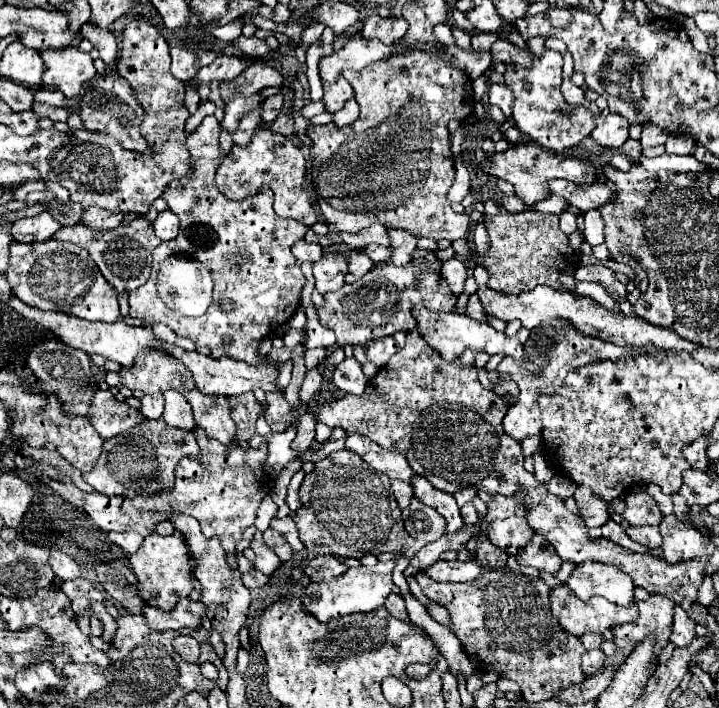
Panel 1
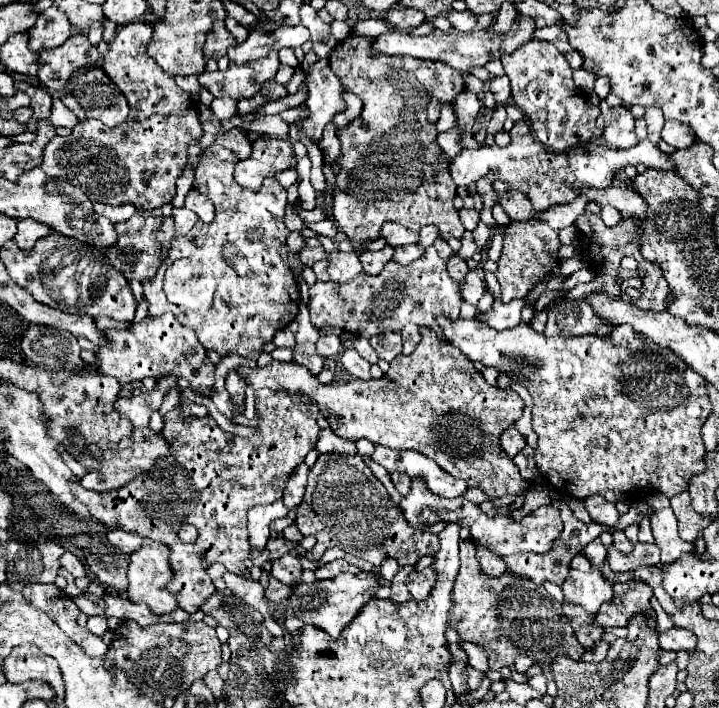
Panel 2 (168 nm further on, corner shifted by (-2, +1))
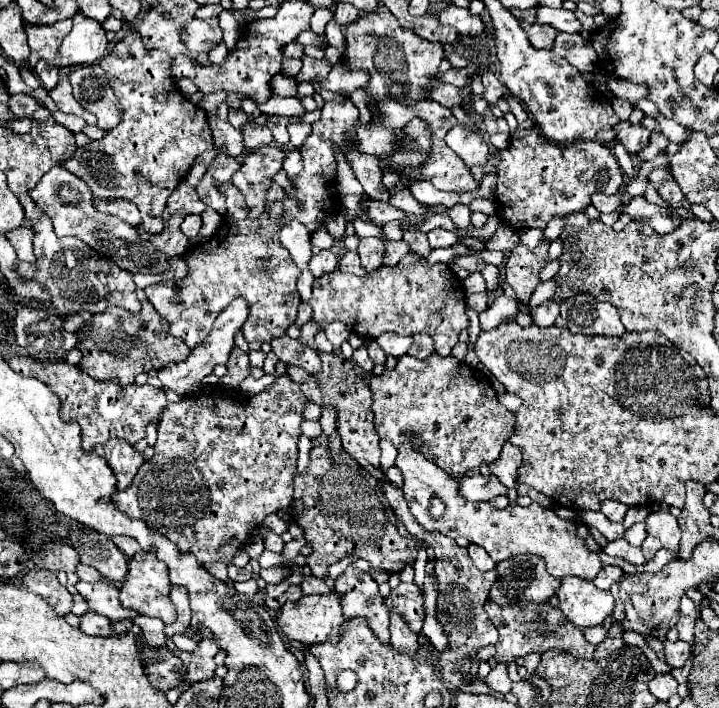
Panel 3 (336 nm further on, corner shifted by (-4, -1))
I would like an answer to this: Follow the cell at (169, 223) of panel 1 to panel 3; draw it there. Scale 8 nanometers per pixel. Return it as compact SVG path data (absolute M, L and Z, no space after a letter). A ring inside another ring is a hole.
M189 215L189 217L185 217L185 221L181 225L181 231L191 239L191 237L197 237L199 235L201 225L203 225L203 221L201 221L199 215Z

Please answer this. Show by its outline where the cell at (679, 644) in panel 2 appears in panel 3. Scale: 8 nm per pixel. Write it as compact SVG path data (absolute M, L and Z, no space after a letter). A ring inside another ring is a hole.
M665 641L665 663L669 667L683 667L687 657L691 653L691 645L687 645L685 641Z

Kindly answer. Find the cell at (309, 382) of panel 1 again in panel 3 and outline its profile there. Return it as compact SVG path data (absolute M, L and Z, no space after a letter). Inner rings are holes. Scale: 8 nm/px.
M287 335L271 341L271 349L277 355L279 361L283 361L285 365L297 365L301 369L305 369L307 373L317 373L317 369L321 367L319 357L315 355L315 351L307 345L303 345L301 341L295 341Z

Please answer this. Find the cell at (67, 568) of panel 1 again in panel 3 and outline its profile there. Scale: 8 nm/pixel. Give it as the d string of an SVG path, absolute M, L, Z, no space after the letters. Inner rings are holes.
M79 563L79 567L77 567L77 575L79 575L81 581L87 581L87 583L97 583L97 581L101 581L101 575L99 575L97 569L87 567L87 565L81 565L81 563Z

